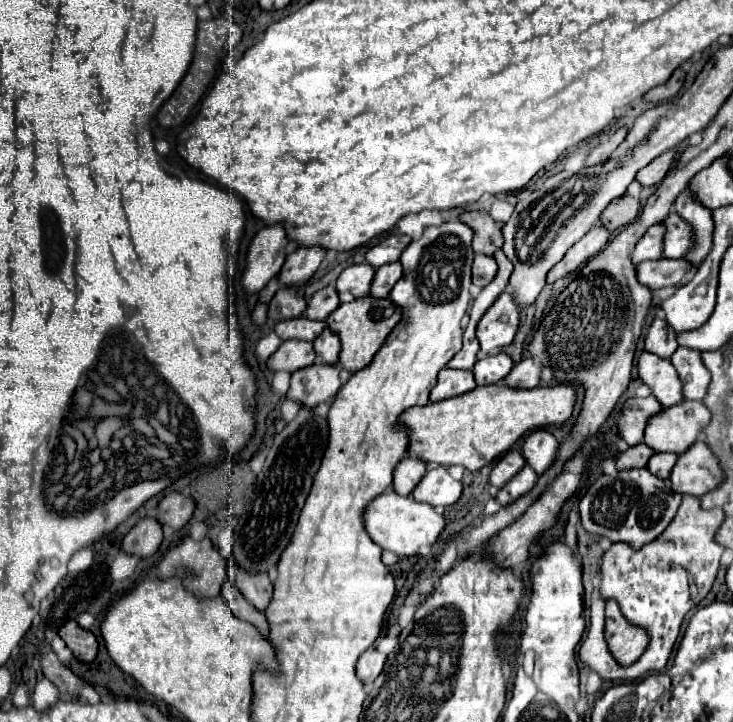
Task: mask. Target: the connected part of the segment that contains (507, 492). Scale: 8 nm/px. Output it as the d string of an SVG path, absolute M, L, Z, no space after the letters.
M526 466L522 468L522 472L518 472L518 476L514 480L510 480L510 484L506 484L506 488L502 488L496 496L496 500L502 504L502 506L510 506L512 502L516 502L518 498L526 496L538 482L538 474Z

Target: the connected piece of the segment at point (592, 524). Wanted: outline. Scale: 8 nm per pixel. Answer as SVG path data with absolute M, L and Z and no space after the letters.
M648 468L624 470L618 476L598 476L584 498L580 500L582 526L612 542L628 542L634 548L656 540L674 520L682 496L670 488L668 482L650 474Z

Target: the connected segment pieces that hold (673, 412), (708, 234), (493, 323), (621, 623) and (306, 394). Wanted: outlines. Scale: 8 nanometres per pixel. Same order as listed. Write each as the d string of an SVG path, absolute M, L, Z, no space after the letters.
M684 400L648 420L644 442L656 452L684 454L710 424L710 410L696 400Z
M686 188L684 192L680 192L680 196L676 198L676 212L694 228L696 232L696 246L692 248L690 256L684 256L686 260L694 260L694 264L700 264L702 258L708 256L710 248L712 248L712 232L714 232L714 220L712 220L712 210L704 208L694 192L690 188Z
M508 292L500 294L498 300L482 316L476 328L482 352L490 354L498 348L508 346L518 332L518 324L520 324L520 312L512 294Z
M610 598L606 602L606 640L618 664L630 666L648 648L650 634L646 632L646 628L626 620L618 602Z
M316 362L310 368L300 368L292 374L286 396L306 406L318 406L334 396L340 388L342 380L338 366Z

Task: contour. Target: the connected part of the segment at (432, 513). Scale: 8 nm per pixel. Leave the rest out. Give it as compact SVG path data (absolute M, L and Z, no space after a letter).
M392 488L382 496L378 496L378 500L370 502L370 508L366 508L366 530L370 538L382 550L390 550L400 558L418 554L422 546L432 548L438 542L444 526L446 526L446 520L440 512L436 512L434 506L416 502L412 496L400 496Z

